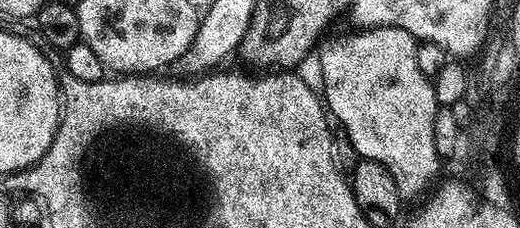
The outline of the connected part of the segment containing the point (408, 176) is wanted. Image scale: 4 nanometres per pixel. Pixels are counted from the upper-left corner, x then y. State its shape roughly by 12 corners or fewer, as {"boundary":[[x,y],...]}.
{"boundary":[[405,29],[319,55],[326,110],[359,159],[418,200],[441,106]]}

